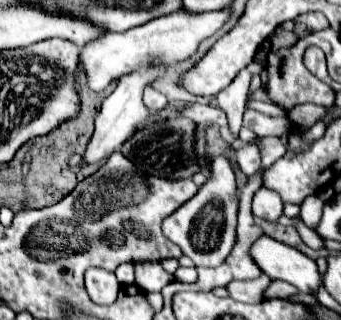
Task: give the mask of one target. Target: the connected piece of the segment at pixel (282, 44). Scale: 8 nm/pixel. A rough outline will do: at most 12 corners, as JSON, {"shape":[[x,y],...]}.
{"shape":[[293,31],[277,32],[271,52],[291,48],[297,42]]}

